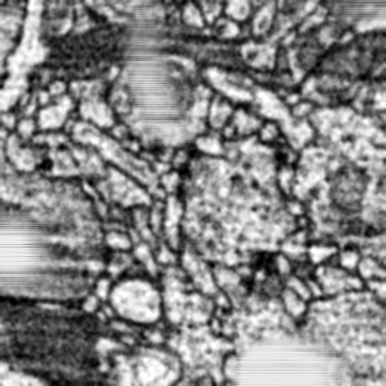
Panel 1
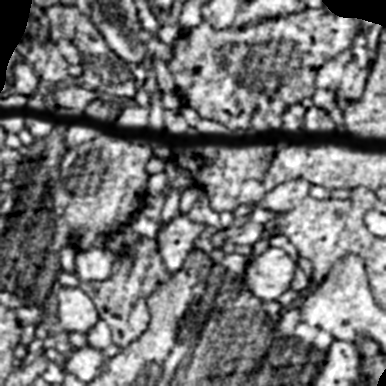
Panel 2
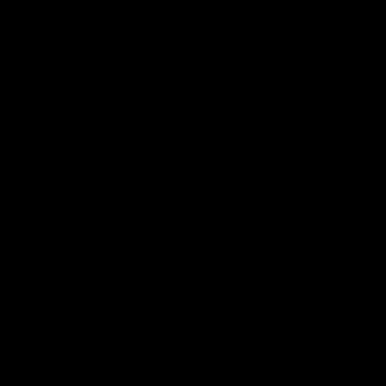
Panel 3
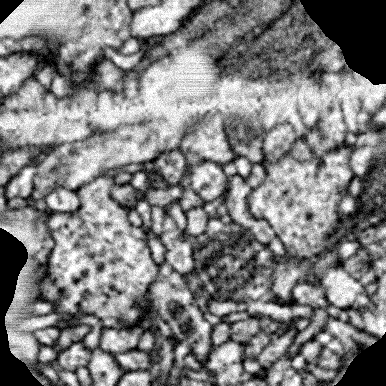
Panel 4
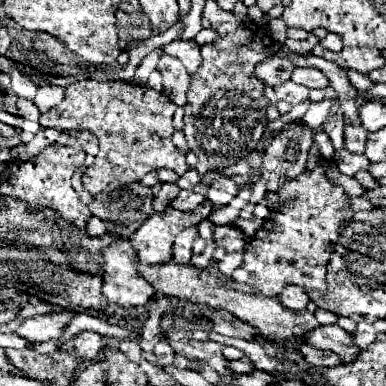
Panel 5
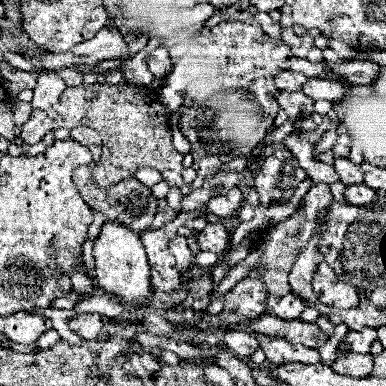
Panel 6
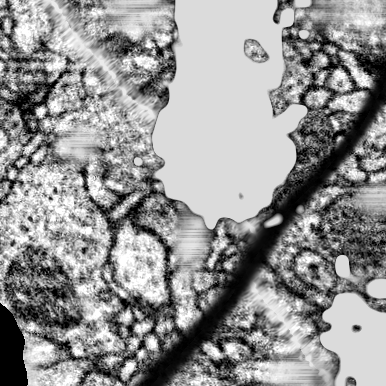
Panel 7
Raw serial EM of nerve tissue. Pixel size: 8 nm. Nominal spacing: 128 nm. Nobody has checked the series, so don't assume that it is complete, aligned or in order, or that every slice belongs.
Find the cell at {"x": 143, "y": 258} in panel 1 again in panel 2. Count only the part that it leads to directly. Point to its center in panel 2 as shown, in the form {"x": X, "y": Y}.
{"x": 278, "y": 241}

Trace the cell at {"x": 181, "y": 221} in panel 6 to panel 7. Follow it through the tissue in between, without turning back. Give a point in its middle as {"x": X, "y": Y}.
{"x": 187, "y": 318}

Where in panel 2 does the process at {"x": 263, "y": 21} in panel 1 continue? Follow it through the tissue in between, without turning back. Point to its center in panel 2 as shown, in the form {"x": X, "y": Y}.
{"x": 73, "y": 97}

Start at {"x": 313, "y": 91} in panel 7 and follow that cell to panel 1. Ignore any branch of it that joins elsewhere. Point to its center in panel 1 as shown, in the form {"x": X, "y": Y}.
{"x": 225, "y": 29}

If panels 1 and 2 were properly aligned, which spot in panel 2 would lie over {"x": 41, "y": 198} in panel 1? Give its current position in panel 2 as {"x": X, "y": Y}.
{"x": 150, "y": 332}

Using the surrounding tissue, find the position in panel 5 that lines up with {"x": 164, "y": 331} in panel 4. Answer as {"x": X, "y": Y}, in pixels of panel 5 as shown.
{"x": 319, "y": 122}

